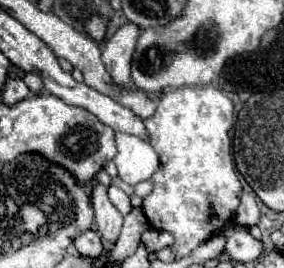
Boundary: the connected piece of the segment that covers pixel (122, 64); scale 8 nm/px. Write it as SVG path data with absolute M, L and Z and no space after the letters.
M126 23L102 47L102 63L118 85L126 85L130 81L130 61L138 37L140 27Z

